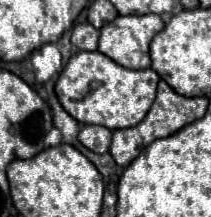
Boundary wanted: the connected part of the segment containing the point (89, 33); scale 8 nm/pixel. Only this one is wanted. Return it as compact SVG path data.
M90 22L76 24L74 30L72 30L72 44L78 50L90 50L90 52L96 50L98 48L98 38L100 38L100 32Z

